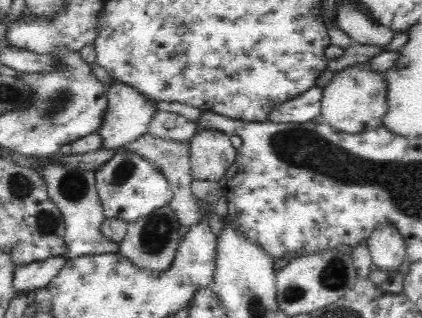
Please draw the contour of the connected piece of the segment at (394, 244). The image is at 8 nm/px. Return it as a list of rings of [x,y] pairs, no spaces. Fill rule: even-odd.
[[[395,225],[377,226],[368,239],[372,263],[382,272],[405,271],[406,243]]]

